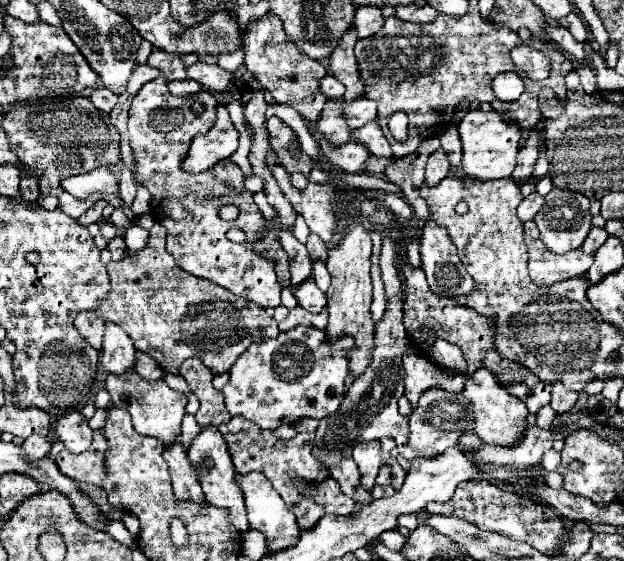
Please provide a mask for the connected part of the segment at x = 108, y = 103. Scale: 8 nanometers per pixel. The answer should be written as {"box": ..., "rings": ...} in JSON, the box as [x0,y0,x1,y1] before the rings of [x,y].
{"box":[91,87,117,113],"rings":[[[99,87],[99,89],[95,89],[93,95],[91,95],[91,103],[93,103],[99,111],[109,113],[109,111],[115,107],[115,103],[117,103],[117,95],[115,95],[113,91],[105,89],[105,87]]]}

